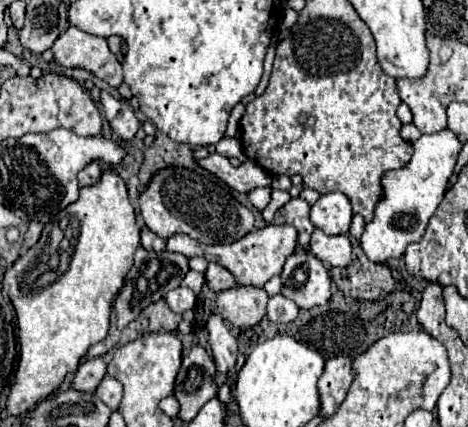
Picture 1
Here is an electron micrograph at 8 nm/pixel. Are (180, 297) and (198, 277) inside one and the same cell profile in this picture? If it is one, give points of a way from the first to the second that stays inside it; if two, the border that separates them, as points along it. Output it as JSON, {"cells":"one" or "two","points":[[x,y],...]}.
{"cells":"two","points":[[180,285],[191,288],[198,295]]}

